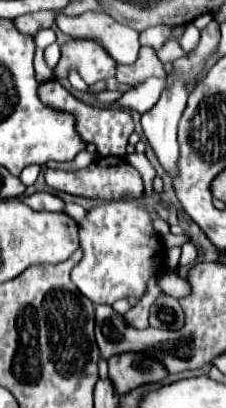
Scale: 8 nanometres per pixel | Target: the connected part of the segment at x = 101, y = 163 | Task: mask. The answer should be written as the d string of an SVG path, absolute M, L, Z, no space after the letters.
M101 157L91 167L85 167L83 171L63 171L63 169L45 169L45 183L51 189L65 191L69 195L87 197L87 199L121 199L123 195L135 195L139 197L143 193L143 179L135 167L131 167L123 157Z

